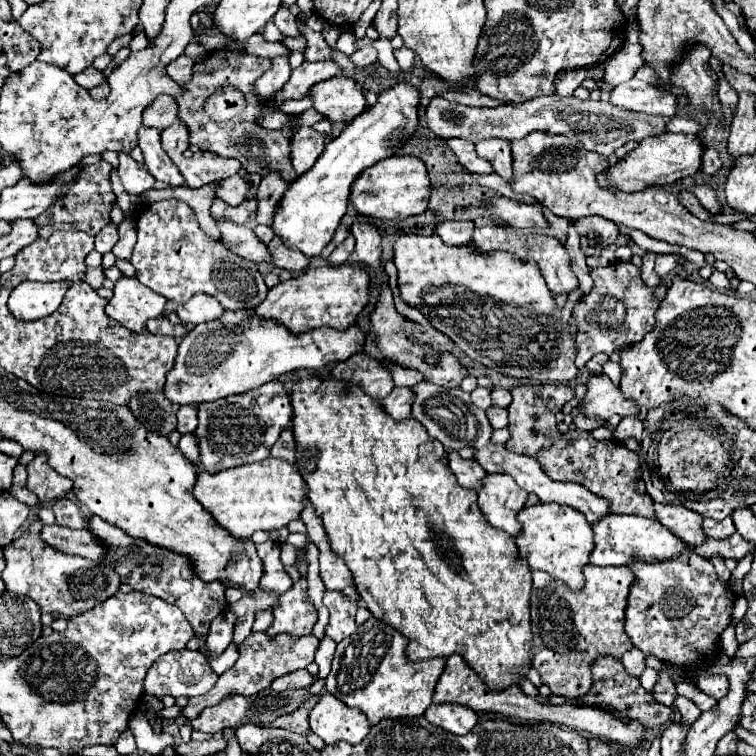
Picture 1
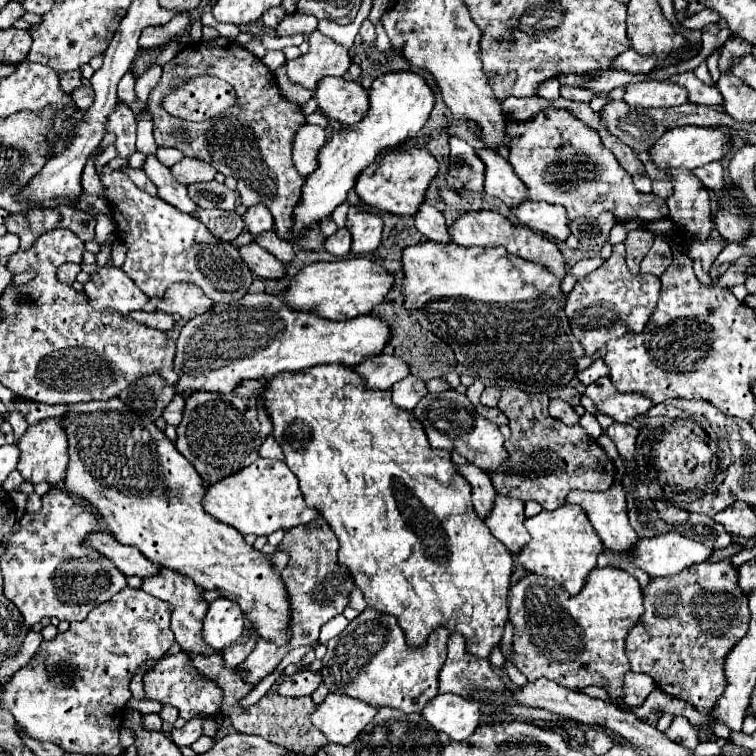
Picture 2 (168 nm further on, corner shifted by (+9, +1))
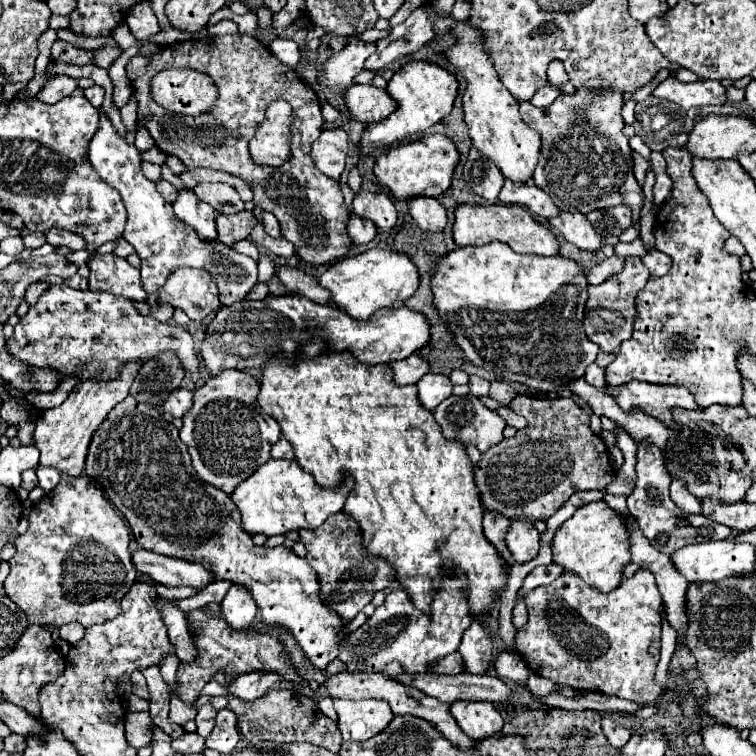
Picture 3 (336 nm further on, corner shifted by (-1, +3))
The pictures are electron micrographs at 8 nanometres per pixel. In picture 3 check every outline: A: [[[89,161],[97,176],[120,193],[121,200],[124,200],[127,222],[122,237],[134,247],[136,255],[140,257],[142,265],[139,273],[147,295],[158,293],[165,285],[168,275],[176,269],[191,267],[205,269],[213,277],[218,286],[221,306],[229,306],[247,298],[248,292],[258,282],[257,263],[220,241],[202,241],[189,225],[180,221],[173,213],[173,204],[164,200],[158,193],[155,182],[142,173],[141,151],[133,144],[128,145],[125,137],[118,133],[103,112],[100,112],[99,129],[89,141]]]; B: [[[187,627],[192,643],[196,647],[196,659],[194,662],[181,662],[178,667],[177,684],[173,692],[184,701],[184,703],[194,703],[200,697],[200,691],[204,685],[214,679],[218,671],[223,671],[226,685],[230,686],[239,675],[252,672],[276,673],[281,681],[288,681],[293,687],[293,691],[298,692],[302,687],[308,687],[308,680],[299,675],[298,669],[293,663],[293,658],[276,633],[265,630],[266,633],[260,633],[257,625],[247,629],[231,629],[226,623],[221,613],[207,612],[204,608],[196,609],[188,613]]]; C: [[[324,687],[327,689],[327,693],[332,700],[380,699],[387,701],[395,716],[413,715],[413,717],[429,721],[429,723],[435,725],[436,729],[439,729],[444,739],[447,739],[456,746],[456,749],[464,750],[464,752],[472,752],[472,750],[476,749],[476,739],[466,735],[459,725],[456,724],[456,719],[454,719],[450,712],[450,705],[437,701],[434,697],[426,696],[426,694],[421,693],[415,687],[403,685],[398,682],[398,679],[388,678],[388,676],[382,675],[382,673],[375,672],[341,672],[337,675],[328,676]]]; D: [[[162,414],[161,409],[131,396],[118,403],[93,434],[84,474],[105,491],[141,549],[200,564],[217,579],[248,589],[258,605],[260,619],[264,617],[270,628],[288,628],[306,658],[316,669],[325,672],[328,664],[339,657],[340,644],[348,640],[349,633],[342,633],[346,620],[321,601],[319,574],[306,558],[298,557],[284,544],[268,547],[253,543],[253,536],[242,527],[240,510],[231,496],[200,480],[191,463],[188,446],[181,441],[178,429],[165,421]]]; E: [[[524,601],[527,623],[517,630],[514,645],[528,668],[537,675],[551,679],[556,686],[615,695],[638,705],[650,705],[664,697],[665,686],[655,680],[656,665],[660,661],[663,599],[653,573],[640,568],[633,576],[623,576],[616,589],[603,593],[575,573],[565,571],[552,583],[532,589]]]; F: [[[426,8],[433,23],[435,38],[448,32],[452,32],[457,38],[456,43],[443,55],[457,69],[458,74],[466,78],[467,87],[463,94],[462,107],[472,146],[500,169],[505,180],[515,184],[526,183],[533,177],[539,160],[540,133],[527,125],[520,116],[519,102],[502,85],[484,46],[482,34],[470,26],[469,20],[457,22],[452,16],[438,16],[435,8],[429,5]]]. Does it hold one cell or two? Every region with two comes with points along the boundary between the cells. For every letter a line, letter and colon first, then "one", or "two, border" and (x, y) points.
A: one
B: one
C: one
D: one
E: one
F: one

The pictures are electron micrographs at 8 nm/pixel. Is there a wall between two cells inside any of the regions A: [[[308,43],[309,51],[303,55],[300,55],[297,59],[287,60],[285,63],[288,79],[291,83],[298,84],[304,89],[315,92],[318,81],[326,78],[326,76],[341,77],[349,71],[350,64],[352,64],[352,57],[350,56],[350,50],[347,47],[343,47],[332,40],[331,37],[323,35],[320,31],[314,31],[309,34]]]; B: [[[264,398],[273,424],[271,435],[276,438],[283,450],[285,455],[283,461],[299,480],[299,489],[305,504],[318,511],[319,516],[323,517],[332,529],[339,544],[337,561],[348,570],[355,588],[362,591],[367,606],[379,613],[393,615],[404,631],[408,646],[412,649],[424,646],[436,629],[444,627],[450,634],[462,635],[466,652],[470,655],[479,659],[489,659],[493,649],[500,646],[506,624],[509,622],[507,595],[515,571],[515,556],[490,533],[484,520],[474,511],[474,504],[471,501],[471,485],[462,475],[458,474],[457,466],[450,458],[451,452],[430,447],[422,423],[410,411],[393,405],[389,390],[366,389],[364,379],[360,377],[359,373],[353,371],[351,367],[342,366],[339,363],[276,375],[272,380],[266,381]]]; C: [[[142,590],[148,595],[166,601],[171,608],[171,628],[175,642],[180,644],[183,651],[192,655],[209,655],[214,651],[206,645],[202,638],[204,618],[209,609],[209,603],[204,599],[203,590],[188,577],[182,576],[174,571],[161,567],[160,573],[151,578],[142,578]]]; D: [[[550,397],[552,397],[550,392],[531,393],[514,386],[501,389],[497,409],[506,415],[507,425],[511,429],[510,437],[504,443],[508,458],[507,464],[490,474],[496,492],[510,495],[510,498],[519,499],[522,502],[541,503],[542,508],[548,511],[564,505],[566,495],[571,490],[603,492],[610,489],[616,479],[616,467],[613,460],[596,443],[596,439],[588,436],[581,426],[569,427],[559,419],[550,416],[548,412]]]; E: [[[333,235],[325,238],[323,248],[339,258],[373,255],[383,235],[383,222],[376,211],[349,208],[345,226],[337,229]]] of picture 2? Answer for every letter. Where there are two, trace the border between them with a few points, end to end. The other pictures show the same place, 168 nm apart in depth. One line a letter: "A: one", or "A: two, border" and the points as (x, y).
A: one
B: one
C: one
D: one
E: two, border (345, 225), (351, 237), (348, 252), (350, 255)

